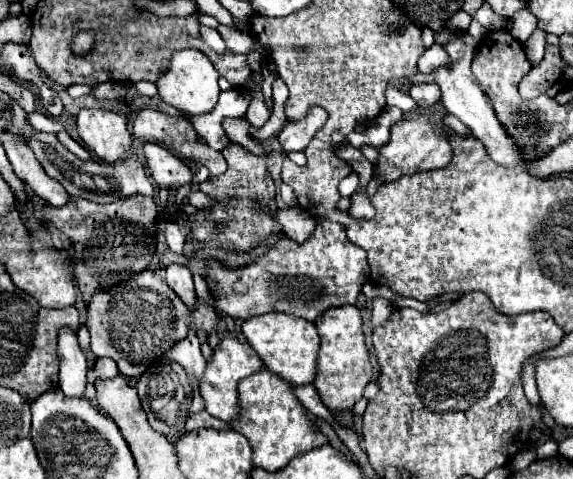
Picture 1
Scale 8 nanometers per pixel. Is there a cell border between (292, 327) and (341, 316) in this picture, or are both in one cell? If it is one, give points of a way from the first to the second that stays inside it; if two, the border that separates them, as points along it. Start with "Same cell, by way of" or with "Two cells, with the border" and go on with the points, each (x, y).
Two cells, with the border (313, 383), (313, 380), (315, 379), (317, 373), (317, 354), (319, 353), (320, 348), (319, 333), (317, 332), (315, 323)

